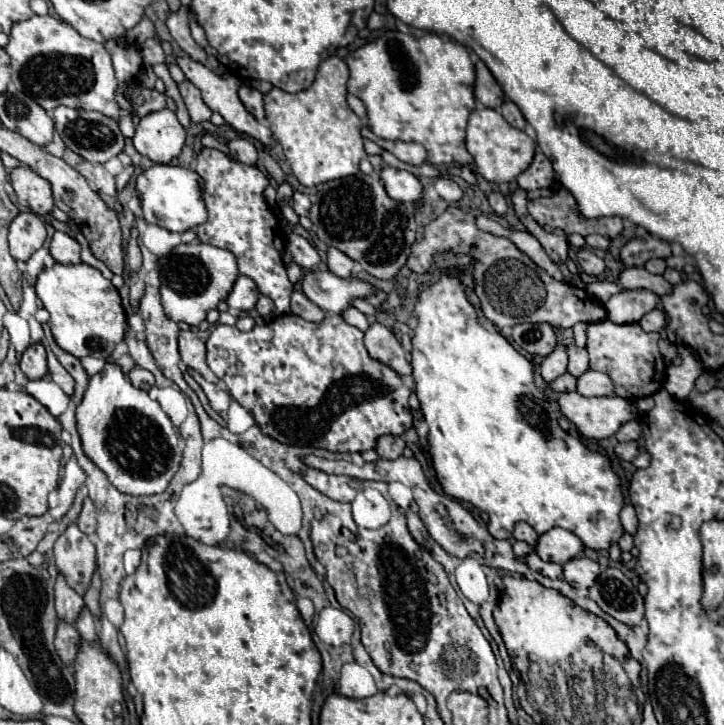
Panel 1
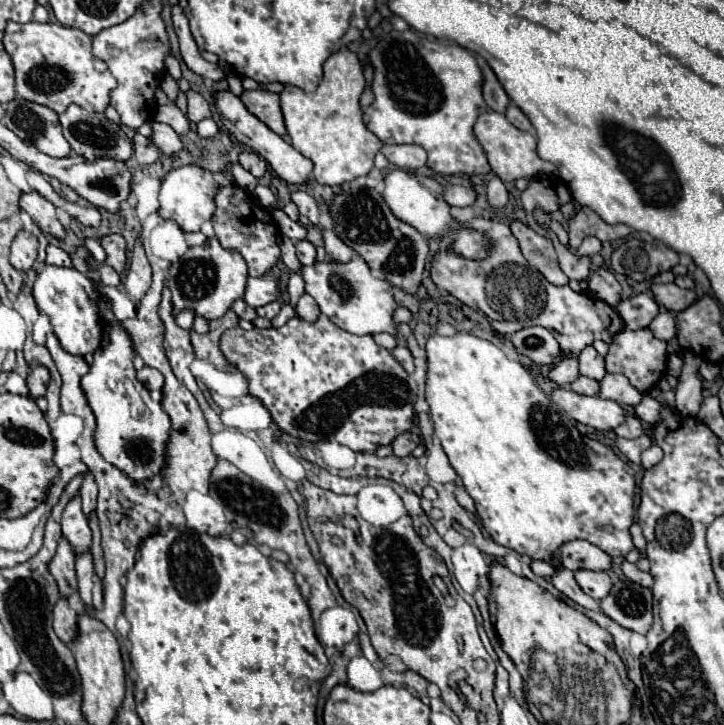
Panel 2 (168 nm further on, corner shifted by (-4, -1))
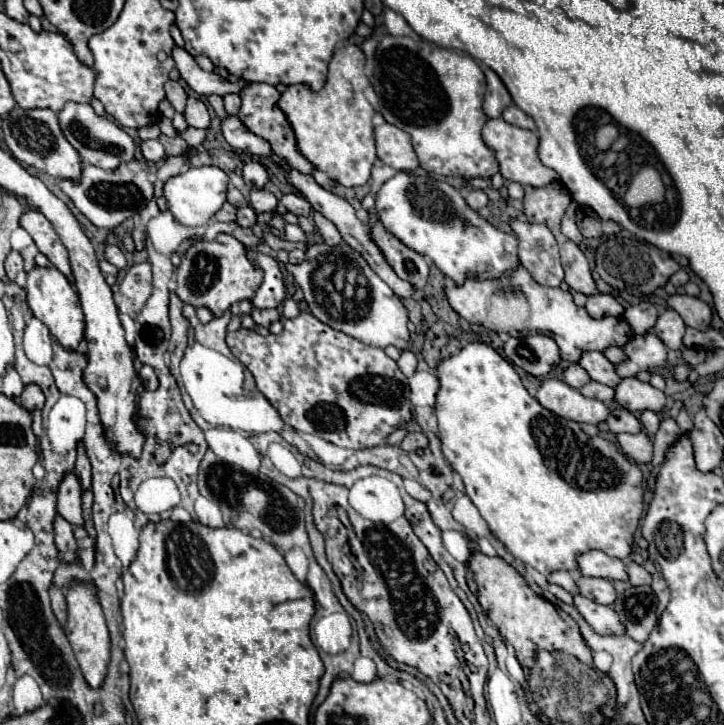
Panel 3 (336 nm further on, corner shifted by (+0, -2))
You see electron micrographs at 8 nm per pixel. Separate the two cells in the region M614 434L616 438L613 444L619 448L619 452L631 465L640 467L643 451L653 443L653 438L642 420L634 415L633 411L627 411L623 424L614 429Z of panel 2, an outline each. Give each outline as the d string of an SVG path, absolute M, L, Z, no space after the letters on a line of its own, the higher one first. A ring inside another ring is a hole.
M627 411L626 418L623 421L623 424L619 425L614 429L614 434L616 437L623 438L638 438L638 436L643 435L648 432L642 420L634 415L633 411Z
M649 432L644 433L638 438L623 438L616 437L613 440L613 444L619 448L619 452L623 454L626 460L629 460L630 464L635 467L642 465L641 456L643 451L652 446L653 438Z

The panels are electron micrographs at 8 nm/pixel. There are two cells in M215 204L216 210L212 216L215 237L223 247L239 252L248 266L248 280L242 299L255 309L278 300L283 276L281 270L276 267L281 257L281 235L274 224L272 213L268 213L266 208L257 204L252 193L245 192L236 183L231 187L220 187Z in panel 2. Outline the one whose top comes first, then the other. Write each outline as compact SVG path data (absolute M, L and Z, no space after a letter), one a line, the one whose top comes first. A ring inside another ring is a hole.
M233 183L231 187L220 187L215 197L216 210L212 216L215 237L221 245L235 250L243 256L248 266L248 277L266 275L278 264L281 257L279 250L280 231L276 228L272 213L257 204L250 192Z
M277 267L266 275L259 277L248 277L246 290L244 292L244 297L246 304L251 308L260 308L260 306L266 306L274 300L280 298L280 283L281 270Z

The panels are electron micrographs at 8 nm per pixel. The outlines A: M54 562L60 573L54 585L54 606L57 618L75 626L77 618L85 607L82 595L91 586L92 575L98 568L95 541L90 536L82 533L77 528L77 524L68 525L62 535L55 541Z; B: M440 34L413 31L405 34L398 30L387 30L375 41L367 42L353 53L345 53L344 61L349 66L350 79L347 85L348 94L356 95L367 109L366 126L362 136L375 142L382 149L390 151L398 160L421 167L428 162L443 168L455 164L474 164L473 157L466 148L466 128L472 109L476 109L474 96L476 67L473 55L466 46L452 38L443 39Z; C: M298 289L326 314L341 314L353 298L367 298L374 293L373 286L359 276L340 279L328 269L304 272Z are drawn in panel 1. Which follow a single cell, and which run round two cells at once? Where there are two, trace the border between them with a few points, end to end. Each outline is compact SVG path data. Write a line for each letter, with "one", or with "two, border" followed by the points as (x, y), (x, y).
A: two, border (60, 573), (65, 581), (81, 596)
B: two, border (366, 125), (376, 136), (389, 140), (418, 142), (426, 152), (426, 161)
C: one

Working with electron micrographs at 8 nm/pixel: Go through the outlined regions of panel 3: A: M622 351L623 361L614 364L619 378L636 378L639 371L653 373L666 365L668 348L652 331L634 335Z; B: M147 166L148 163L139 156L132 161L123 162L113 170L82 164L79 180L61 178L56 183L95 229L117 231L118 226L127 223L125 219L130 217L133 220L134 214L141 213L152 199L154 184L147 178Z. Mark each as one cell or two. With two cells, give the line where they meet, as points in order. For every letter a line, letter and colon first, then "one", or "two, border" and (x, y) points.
A: one
B: one

